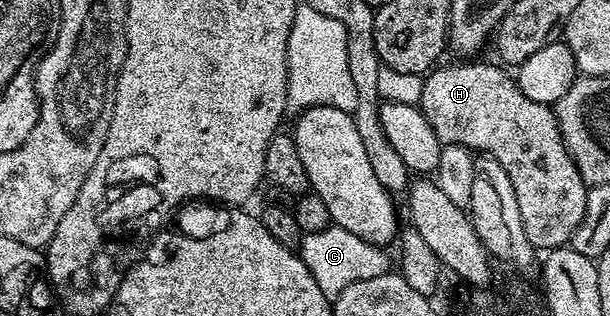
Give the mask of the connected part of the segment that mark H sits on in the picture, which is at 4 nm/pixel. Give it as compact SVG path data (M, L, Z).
M460 60L457 66L437 65L423 79L424 87L418 103L420 111L444 146L464 146L473 152L492 154L494 160L506 168L506 176L510 176L510 184L514 184L514 196L518 196L518 212L522 212L526 240L530 240L533 248L547 252L569 245L572 233L578 224L582 224L582 216L586 212L588 185L582 180L576 161L562 140L555 109L549 103L530 100L530 96L521 92L515 77L503 65L495 61L472 62L476 61Z

